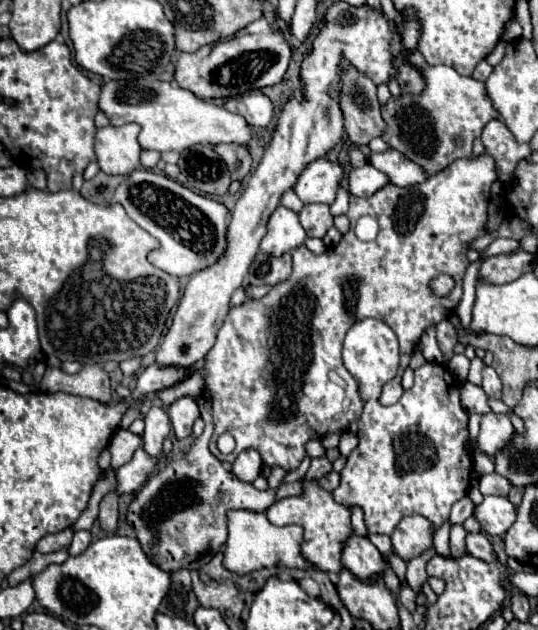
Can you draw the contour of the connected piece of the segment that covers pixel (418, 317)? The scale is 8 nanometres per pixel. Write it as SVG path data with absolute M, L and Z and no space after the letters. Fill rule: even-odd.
M481 154L481 156L473 156L473 158L467 158L467 160L455 160L455 164L451 164L451 168L445 168L443 172L437 172L433 176L429 176L423 184L415 184L415 186L407 186L407 188L399 188L399 186L393 186L393 184L387 184L383 186L381 190L377 190L373 196L369 198L357 198L357 196L351 196L349 198L349 212L347 212L347 218L351 220L351 230L341 238L341 242L337 246L331 246L325 254L321 256L315 256L313 252L309 252L305 246L299 246L291 252L293 256L293 274L287 282L281 282L277 286L273 286L273 290L261 298L261 300L251 300L251 302L245 302L243 306L235 306L231 308L231 314L227 316L225 324L221 326L219 334L217 334L217 342L215 346L209 350L207 354L207 364L205 364L205 370L207 370L207 386L205 386L205 394L213 400L213 424L215 424L215 432L211 436L211 444L209 444L209 450L213 456L217 456L219 460L225 460L225 462L233 462L237 458L237 454L241 450L247 450L247 448L255 448L261 452L261 458L267 466L283 466L287 470L295 470L301 460L307 456L305 452L305 442L311 440L311 438L317 438L321 440L325 434L331 434L331 432L345 432L351 424L351 422L357 422L359 416L361 416L361 410L363 410L363 400L359 396L359 388L357 388L357 380L345 370L343 366L343 360L341 360L341 348L343 348L343 338L345 338L345 332L359 320L363 318L379 318L383 320L387 326L393 328L393 332L397 334L399 338L399 346L401 346L401 364L399 364L399 374L389 380L385 386L383 386L383 392L379 396L379 402L381 404L395 404L399 398L401 398L401 374L403 370L407 368L409 364L409 358L415 350L415 346L419 344L419 338L421 334L429 328L429 326L437 326L441 320L447 320L447 314L451 316L453 308L459 304L461 300L461 294L463 294L463 288L461 288L461 282L463 282L463 274L469 266L467 262L467 242L471 242L475 236L479 234L485 234L485 222L487 222L487 204L489 204L489 188L491 184L497 180L497 164L495 160L489 156L489 154ZM365 214L371 214L377 222L379 222L379 236L373 240L373 242L361 242L357 236L355 236L355 222L357 218L365 216ZM437 274L451 274L455 278L455 288L453 292L447 296L447 298L435 298L433 292L429 290L429 280L435 278ZM223 432L229 432L237 446L233 450L233 454L221 454L217 450L217 438L223 434Z

